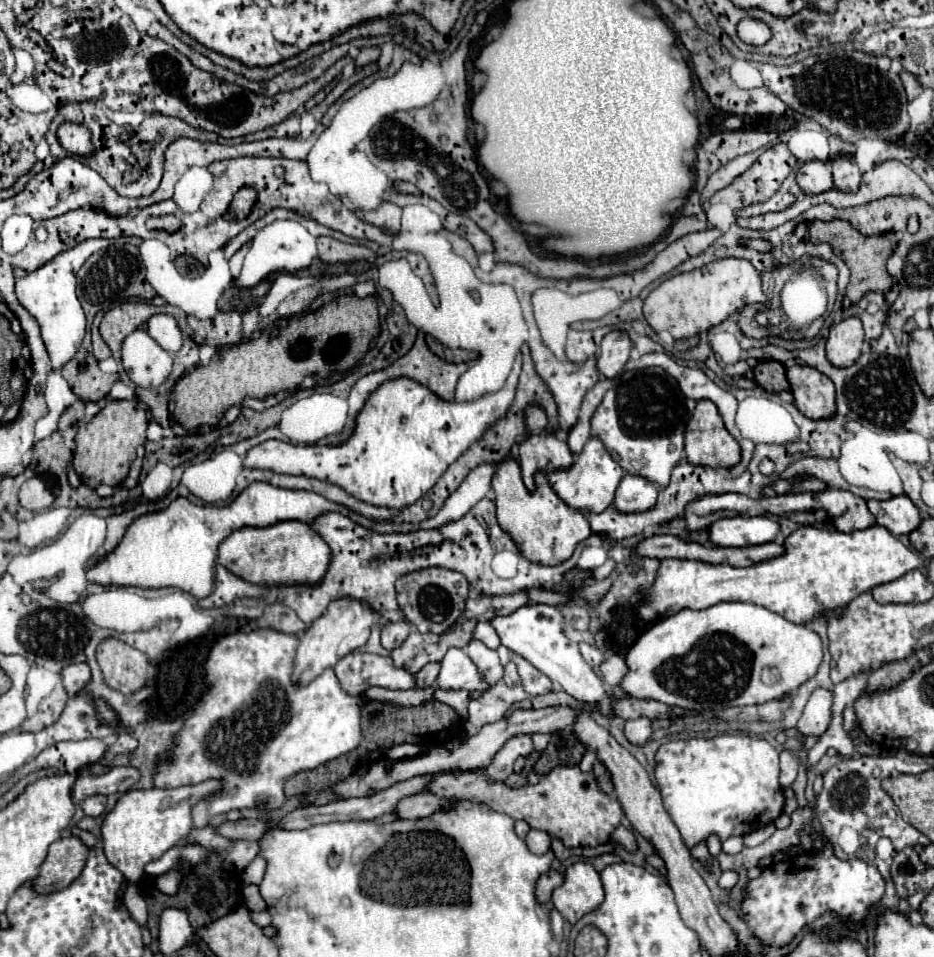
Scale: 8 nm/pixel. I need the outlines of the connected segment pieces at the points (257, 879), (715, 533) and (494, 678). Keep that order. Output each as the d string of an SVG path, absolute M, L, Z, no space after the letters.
M255 857L243 873L243 885L251 885L251 883L259 885L265 875L265 869L267 869L267 861L263 857Z
M731 517L719 519L709 527L709 539L721 547L747 547L775 541L779 523L765 517Z
M471 641L465 647L465 653L471 657L471 661L477 665L477 669L483 675L483 681L489 685L489 689L503 677L503 665L499 663L499 655L497 651L489 649L487 645L483 645L481 641Z

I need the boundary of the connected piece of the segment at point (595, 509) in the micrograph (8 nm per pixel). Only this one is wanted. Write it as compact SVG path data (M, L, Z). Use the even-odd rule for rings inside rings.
M591 437L587 441L587 445L583 447L583 451L579 455L575 455L575 461L569 469L547 473L547 479L553 487L553 491L557 493L557 497L561 501L565 501L571 509L581 511L581 513L601 513L613 503L615 489L623 475L625 475L623 469L611 459L607 449L603 447L603 443L597 437Z

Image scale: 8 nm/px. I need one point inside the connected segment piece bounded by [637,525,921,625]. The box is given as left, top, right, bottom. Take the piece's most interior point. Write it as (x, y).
(820, 571)

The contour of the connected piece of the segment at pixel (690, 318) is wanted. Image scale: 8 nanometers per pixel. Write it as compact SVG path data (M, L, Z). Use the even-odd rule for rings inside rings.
M719 259L689 273L665 279L643 303L643 317L655 333L669 331L673 339L689 339L723 323L747 305L767 301L761 289L761 273L743 259Z

